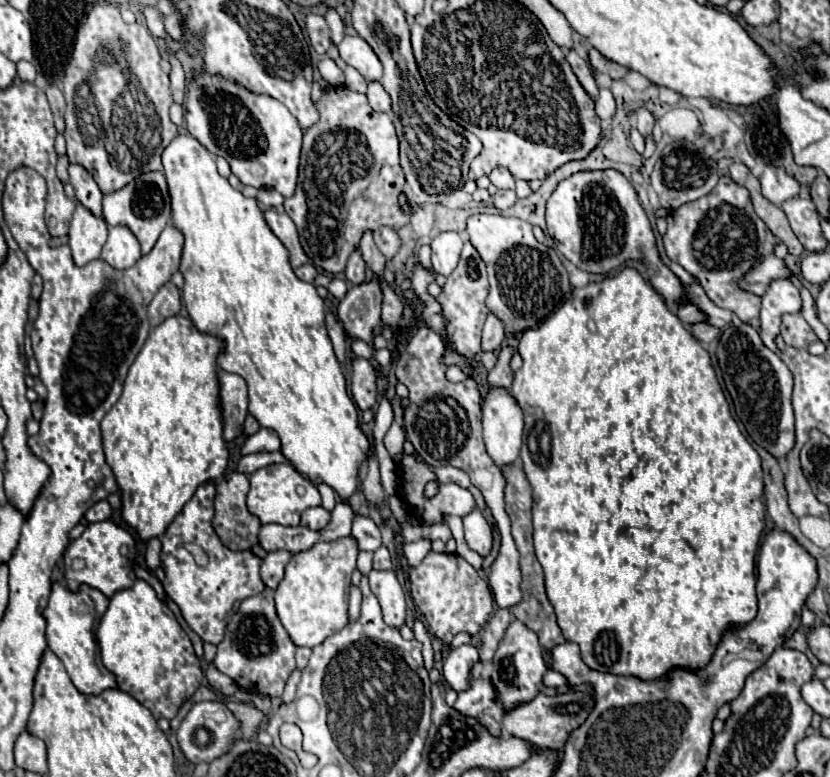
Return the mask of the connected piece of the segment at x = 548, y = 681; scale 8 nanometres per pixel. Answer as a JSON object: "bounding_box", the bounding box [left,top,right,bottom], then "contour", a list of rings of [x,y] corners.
{"bounding_box":[543,669,567,687],"contour":[[[549,669],[549,671],[545,673],[545,677],[543,677],[543,685],[545,685],[545,687],[563,687],[565,683],[567,683],[565,677],[563,677],[561,673],[553,671],[553,669]]]}

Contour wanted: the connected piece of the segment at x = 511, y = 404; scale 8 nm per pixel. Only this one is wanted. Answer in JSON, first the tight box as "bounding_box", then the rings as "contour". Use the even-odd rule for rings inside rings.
{"bounding_box":[483,389,523,467],"contour":[[[489,389],[483,401],[483,441],[497,467],[519,461],[523,411],[505,389]]]}

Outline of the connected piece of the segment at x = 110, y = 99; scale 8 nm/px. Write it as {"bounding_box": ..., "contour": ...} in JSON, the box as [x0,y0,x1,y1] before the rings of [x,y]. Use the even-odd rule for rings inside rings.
{"bounding_box":[63,5,177,195],"contour":[[[95,5],[75,37],[75,47],[63,77],[63,95],[67,101],[67,127],[63,135],[67,141],[67,157],[71,163],[85,167],[105,195],[119,191],[143,173],[161,171],[161,153],[177,137],[177,127],[169,121],[169,107],[173,105],[169,77],[161,71],[159,61],[159,47],[147,25],[125,23],[115,5]]]}

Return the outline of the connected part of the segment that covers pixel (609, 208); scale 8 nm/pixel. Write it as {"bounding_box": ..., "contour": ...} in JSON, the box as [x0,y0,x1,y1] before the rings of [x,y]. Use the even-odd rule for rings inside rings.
{"bounding_box":[547,169,681,305],"contour":[[[613,169],[595,173],[577,173],[561,181],[547,201],[547,233],[557,241],[559,253],[577,265],[581,271],[607,275],[625,259],[637,259],[645,265],[657,265],[651,279],[653,289],[667,301],[667,305],[679,301],[681,281],[661,261],[651,223],[637,199],[631,183]]]}

